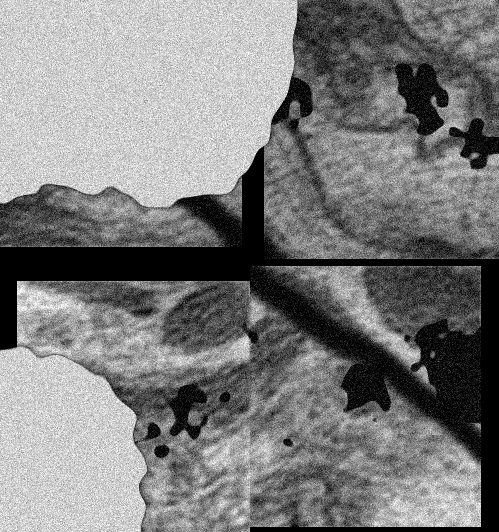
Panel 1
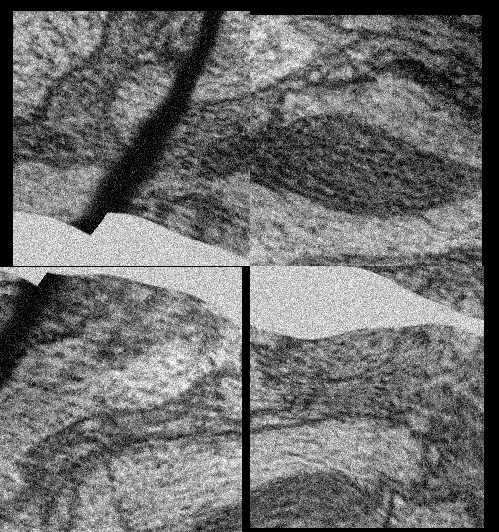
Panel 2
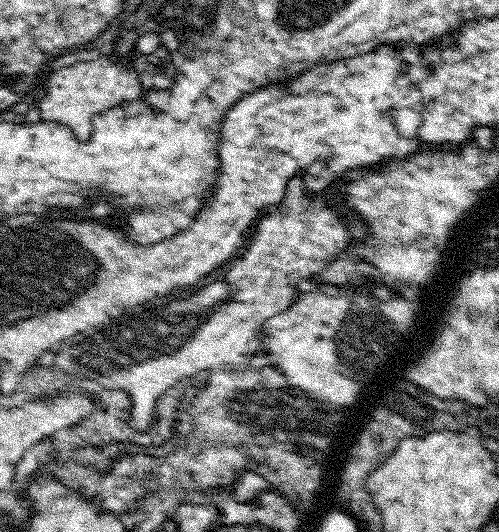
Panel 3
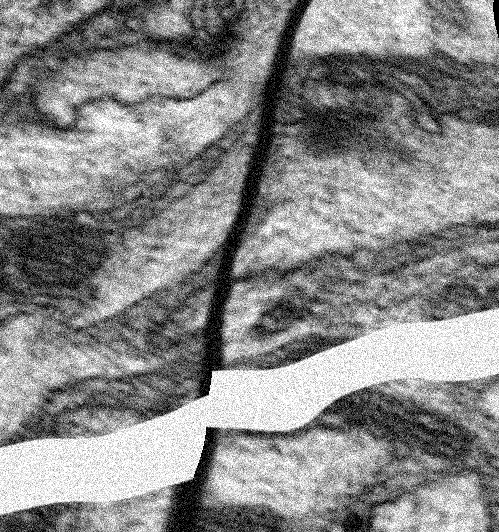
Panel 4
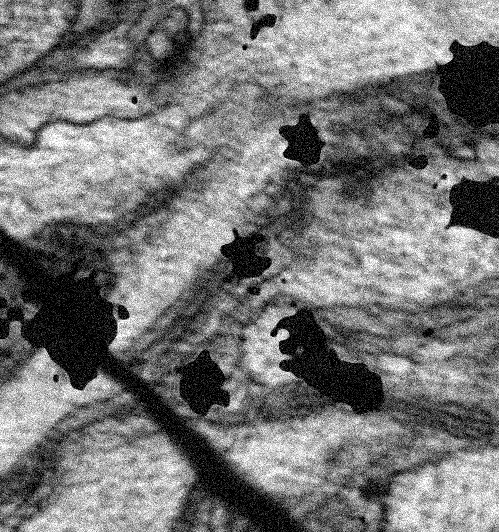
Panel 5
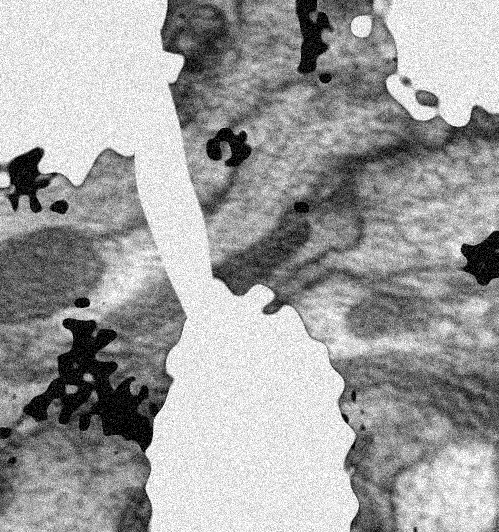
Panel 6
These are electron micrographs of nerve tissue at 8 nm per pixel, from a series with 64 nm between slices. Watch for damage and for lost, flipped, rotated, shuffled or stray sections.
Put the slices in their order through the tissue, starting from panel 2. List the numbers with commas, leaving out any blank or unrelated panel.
2, 4, 5, 6, 1, 3

